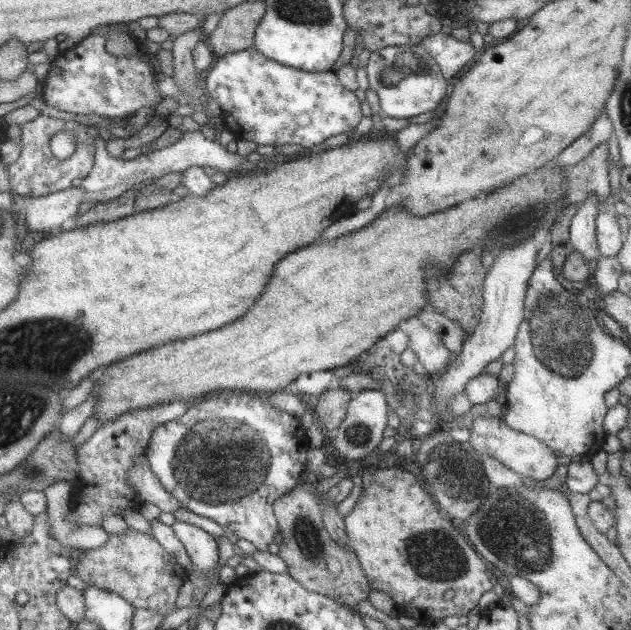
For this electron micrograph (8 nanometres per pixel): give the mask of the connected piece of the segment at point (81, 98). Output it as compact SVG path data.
M90 32L84 36L82 40L69 49L59 52L58 56L53 59L50 64L50 70L46 72L45 78L42 80L42 99L48 106L55 107L56 110L64 112L72 112L82 116L84 114L97 114L106 118L127 118L129 119L136 110L148 106L148 108L156 108L156 105L163 97L158 95L158 89L154 87L154 71L150 65L146 65L146 61L142 61L141 56L126 55L114 56L106 52L105 49L106 36L98 34L98 32Z

